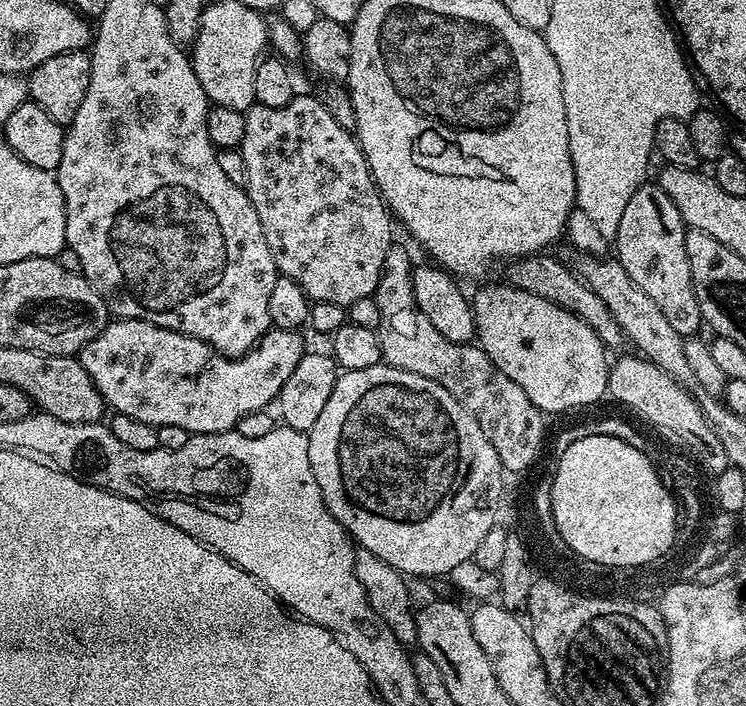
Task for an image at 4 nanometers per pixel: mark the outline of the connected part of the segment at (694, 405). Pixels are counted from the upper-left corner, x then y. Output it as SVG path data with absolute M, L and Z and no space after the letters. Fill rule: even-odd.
M639 354L615 357L608 373L609 397L613 396L620 404L633 408L652 428L657 428L668 440L676 440L677 449L683 450L701 469L715 474L729 468L726 450L718 442L718 434L710 426L706 414L700 409L695 395L685 385L674 378L654 362Z

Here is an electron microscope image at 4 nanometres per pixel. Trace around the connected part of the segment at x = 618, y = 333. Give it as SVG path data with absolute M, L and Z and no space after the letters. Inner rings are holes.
M533 254L513 259L507 265L507 268L509 267L508 276L506 276L507 283L514 288L526 290L530 294L538 294L540 298L546 298L548 302L554 302L560 308L565 308L568 312L582 318L594 330L594 334L598 334L605 349L613 350L612 348L618 347L620 343L625 343L624 332L614 320L614 314L606 310L606 302L602 302L602 298L598 298L598 294L594 294L594 290L590 290L588 283L577 276L563 259L556 257L555 260L554 257L548 255Z

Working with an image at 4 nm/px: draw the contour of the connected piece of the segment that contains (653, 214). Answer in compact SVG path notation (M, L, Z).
M645 182L638 190L634 190L634 194L630 194L630 202L626 202L622 222L618 222L614 237L614 256L624 267L626 274L634 278L638 290L644 291L657 304L658 310L662 310L664 317L670 321L670 326L674 326L680 336L687 338L701 331L702 317L698 298L694 294L690 258L686 258L686 225L682 214L678 214L678 206L670 202L670 194L662 191L659 183Z

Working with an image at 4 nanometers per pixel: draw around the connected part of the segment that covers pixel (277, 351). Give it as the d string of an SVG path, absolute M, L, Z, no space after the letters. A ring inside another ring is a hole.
M123 318L113 319L104 325L104 329L89 342L87 346L81 348L78 353L80 365L86 370L86 374L90 374L90 378L94 382L94 386L102 394L105 405L113 413L121 412L130 418L138 418L138 422L146 422L149 420L164 420L161 426L182 426L182 430L186 430L189 434L199 434L202 432L230 432L235 429L236 424L246 414L251 412L262 412L269 407L268 403L275 401L279 397L282 386L286 386L286 378L290 378L290 374L294 371L294 366L298 366L298 362L302 362L306 351L304 340L300 337L299 331L291 332L290 330L282 330L281 328L269 327L268 333L257 342L250 351L245 352L242 356L229 358L220 355L211 348L206 342L202 342L193 336L187 336L181 332L175 332L169 328L159 328L145 320L125 320ZM136 348L148 348L148 360L144 360L144 356L140 356L140 352L136 352Z

